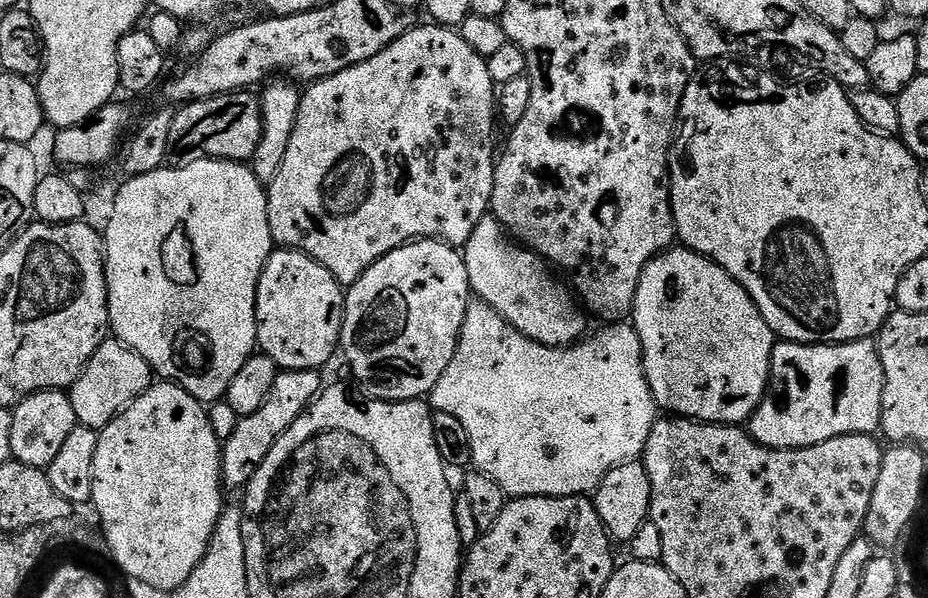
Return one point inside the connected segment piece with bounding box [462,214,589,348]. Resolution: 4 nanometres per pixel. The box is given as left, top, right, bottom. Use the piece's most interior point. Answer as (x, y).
(506, 275)

